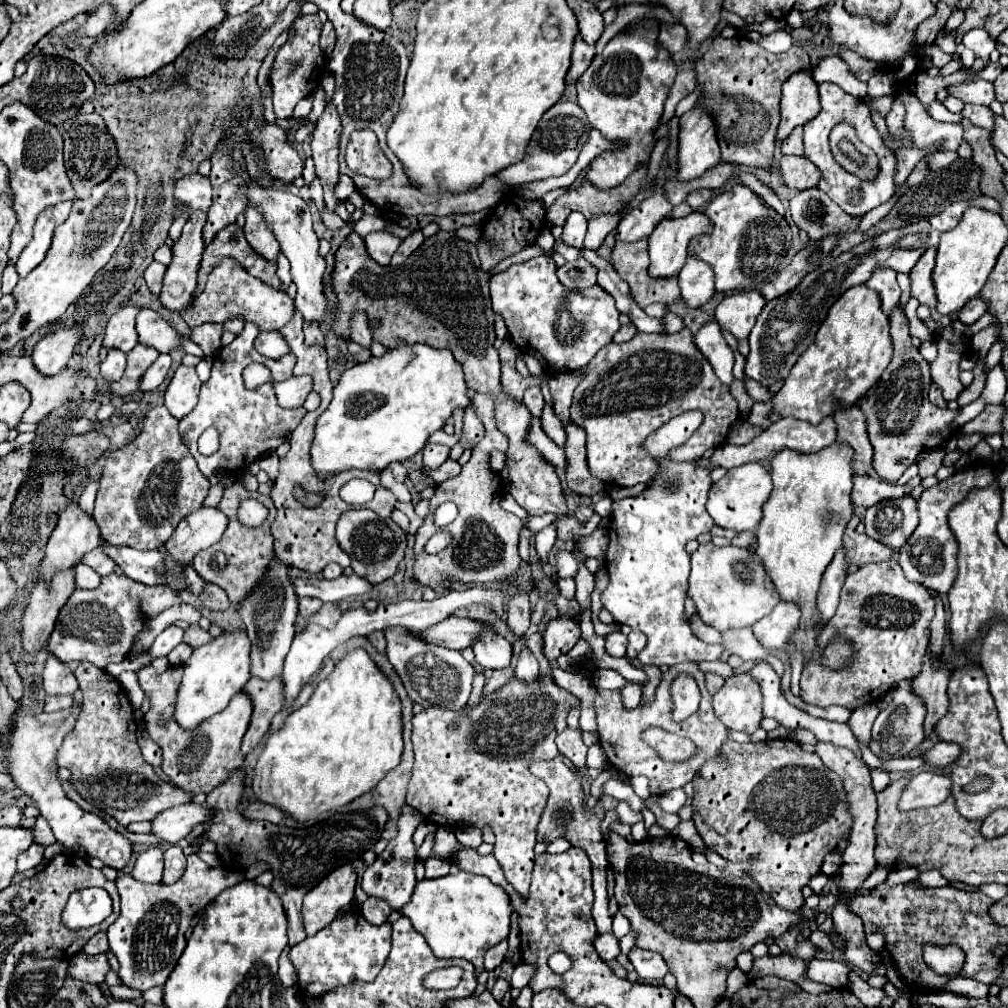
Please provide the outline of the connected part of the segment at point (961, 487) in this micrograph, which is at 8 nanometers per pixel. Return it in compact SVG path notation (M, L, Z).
M975 461L969 469L957 471L949 479L939 481L937 485L933 485L933 487L929 487L921 493L921 497L919 497L919 517L921 517L921 521L919 521L917 529L913 531L911 539L907 539L907 543L897 551L897 561L903 569L903 575L909 581L921 583L927 589L937 591L939 595L943 595L951 589L951 585L957 577L957 551L959 551L959 547L957 547L955 535L949 529L947 513L955 505L959 505L971 489L983 489L983 487L989 487L993 483L995 483L993 465L985 463L985 461Z

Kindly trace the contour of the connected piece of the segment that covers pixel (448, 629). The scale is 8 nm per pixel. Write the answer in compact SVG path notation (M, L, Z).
M451 615L425 631L415 631L415 635L427 639L427 643L439 643L439 647L451 647L461 651L467 649L473 643L473 639L477 639L485 629L493 631L493 625L485 625L473 619L459 619Z

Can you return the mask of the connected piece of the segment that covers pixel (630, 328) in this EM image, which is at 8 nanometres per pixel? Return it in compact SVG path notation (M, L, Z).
M621 315L621 329L615 333L613 341L615 341L615 343L629 341L629 339L633 339L633 337L635 337L635 333L637 333L637 329L635 329L635 325L631 323L631 319L629 319L627 315Z

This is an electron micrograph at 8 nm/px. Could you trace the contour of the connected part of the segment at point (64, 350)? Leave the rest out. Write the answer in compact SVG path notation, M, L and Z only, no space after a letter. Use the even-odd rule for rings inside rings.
M69 327L69 329L57 329L55 333L43 337L35 347L33 347L33 363L41 375L57 375L65 365L67 359L73 353L73 347L79 343L81 337L81 327Z

